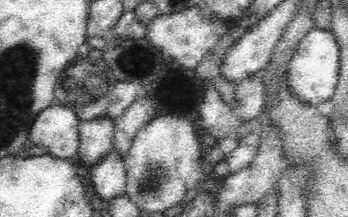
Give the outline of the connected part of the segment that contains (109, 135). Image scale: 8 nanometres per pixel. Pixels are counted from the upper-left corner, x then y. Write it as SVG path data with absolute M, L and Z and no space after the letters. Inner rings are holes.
M105 115L81 122L77 155L86 163L86 167L94 167L112 151L114 134L115 120Z

